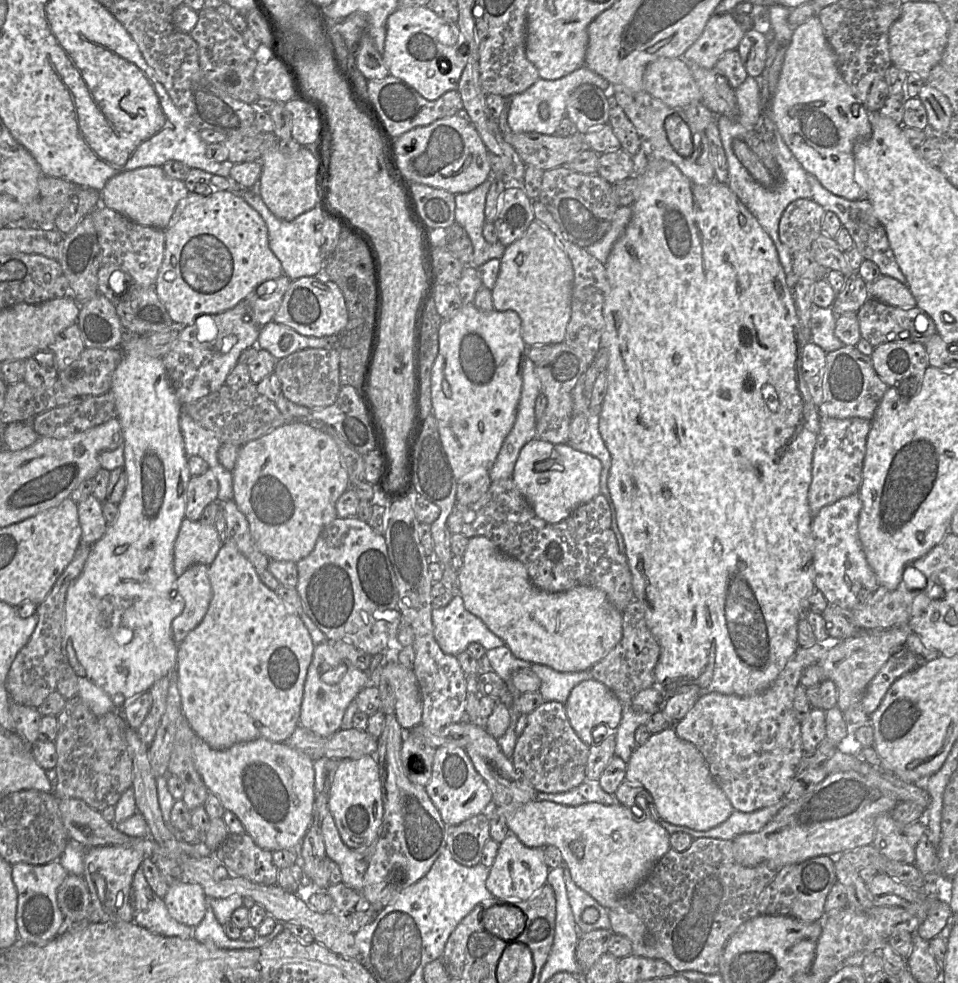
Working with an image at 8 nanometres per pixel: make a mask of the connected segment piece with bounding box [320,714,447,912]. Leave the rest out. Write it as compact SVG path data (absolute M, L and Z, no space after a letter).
M395 714L385 715L375 754L384 807L382 826L375 842L365 849L349 848L342 841L329 809L320 821L326 855L338 864L342 882L362 893L376 912L381 911L403 889L425 876L446 847L447 825L425 787L412 783L404 773L400 751L405 731L409 730L401 728Z

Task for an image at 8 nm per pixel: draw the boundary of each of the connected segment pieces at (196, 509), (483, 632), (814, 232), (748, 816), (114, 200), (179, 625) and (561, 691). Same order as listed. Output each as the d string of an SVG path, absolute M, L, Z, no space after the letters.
M208 469L204 474L191 477L188 483L185 516L197 521L204 509L218 500L219 483L214 473Z
M460 593L454 594L447 606L432 609L432 623L434 638L448 655L457 656L472 642L480 643L486 650L505 645L480 618L465 608Z
M798 199L784 210L779 222L780 241L791 255L810 250L813 241L822 233L825 210L812 199Z
M781 799L772 806L753 812L745 813L733 809L732 814L726 821L707 831L697 831L686 826L674 825L663 820L661 817L656 823L665 828L670 835L676 832L684 832L693 839L705 837L733 840L741 834L760 831L786 804L787 801Z
M147 166L110 178L101 190L101 205L138 224L165 230L172 223L176 208L189 193L184 181L168 177L160 166Z
M194 564L176 580L175 594L180 594L184 599L184 610L177 616L171 625L174 641L180 644L188 633L197 627L205 617L212 599L212 588L208 577L208 567L203 564Z
M532 664L531 668L541 680L539 693L544 701L567 702L571 690L584 680L593 679L589 670L579 672L558 672L546 665Z

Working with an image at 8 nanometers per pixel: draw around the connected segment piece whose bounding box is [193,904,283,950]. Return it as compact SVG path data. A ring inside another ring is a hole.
M208 904L203 920L193 930L193 937L200 943L213 943L222 949L253 949L271 942L282 930L283 923L276 922L273 931L267 936L256 936L251 941L232 940L226 935L223 925L216 919L212 907Z

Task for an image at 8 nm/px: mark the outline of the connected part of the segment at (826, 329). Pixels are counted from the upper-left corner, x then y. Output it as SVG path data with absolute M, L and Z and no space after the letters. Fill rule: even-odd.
M814 304L811 306L811 342L821 347L826 353L844 346L834 333L836 318L831 306L828 308L821 308Z

